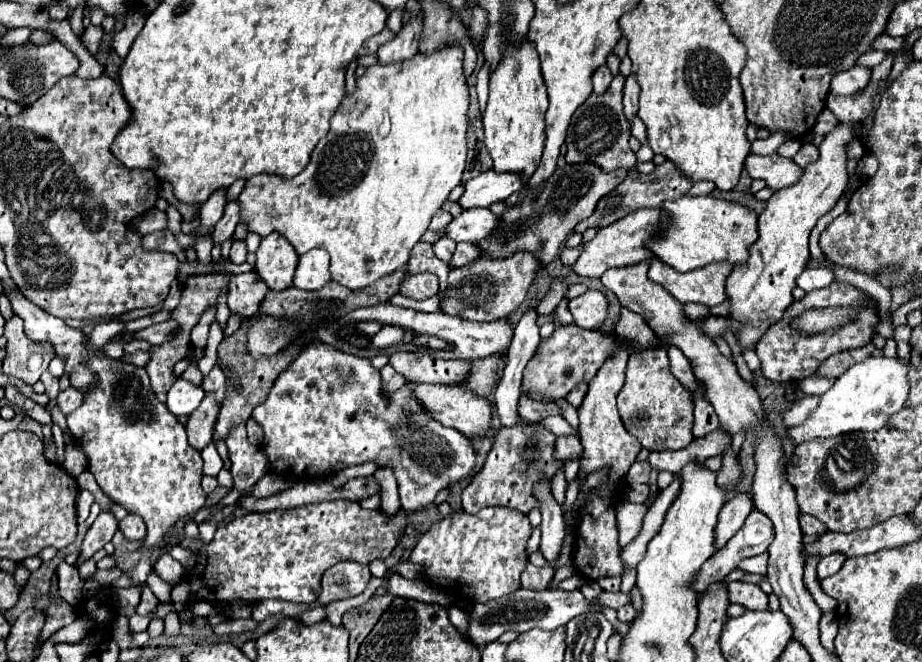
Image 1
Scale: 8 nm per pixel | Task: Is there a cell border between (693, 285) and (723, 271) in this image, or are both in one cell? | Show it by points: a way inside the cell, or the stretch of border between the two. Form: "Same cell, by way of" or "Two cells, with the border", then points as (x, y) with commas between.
Same cell, by way of (691, 279)

